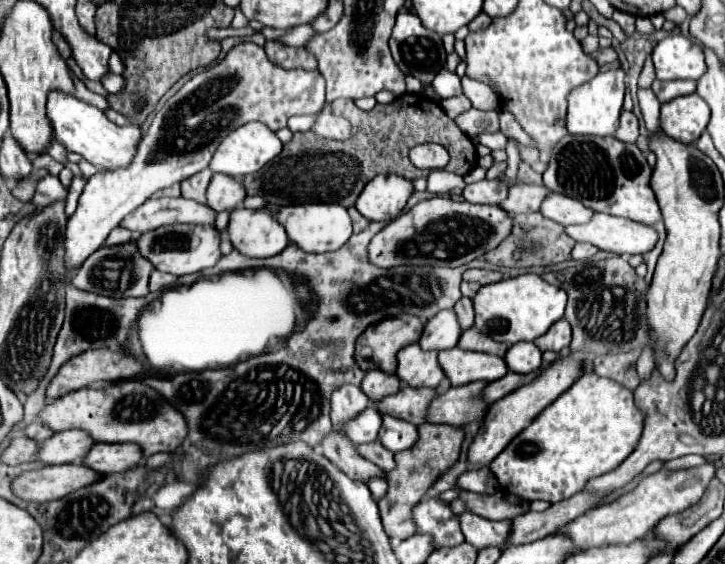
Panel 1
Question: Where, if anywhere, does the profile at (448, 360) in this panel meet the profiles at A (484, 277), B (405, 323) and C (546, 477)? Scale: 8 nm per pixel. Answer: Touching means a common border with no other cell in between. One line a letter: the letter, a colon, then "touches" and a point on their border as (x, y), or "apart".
A: apart
B: apart
C: apart

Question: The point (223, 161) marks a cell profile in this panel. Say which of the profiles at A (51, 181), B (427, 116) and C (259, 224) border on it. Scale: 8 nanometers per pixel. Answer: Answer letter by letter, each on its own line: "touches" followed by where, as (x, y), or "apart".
A: apart
B: touches (265, 164)
C: apart

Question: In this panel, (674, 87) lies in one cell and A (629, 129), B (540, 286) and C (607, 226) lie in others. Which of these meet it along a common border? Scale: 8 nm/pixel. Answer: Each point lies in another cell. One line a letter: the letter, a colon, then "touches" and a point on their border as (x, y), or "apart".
A: apart
B: apart
C: apart

